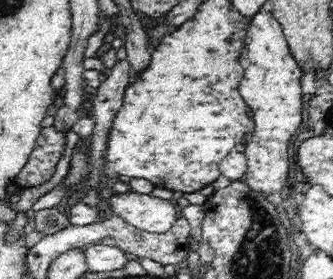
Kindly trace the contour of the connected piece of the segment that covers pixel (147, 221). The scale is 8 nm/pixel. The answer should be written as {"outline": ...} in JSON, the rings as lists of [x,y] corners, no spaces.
{"outline":[[[132,191],[114,193],[108,203],[114,215],[150,233],[164,233],[178,219],[177,205],[174,201],[164,200],[150,194],[139,194]]]}

